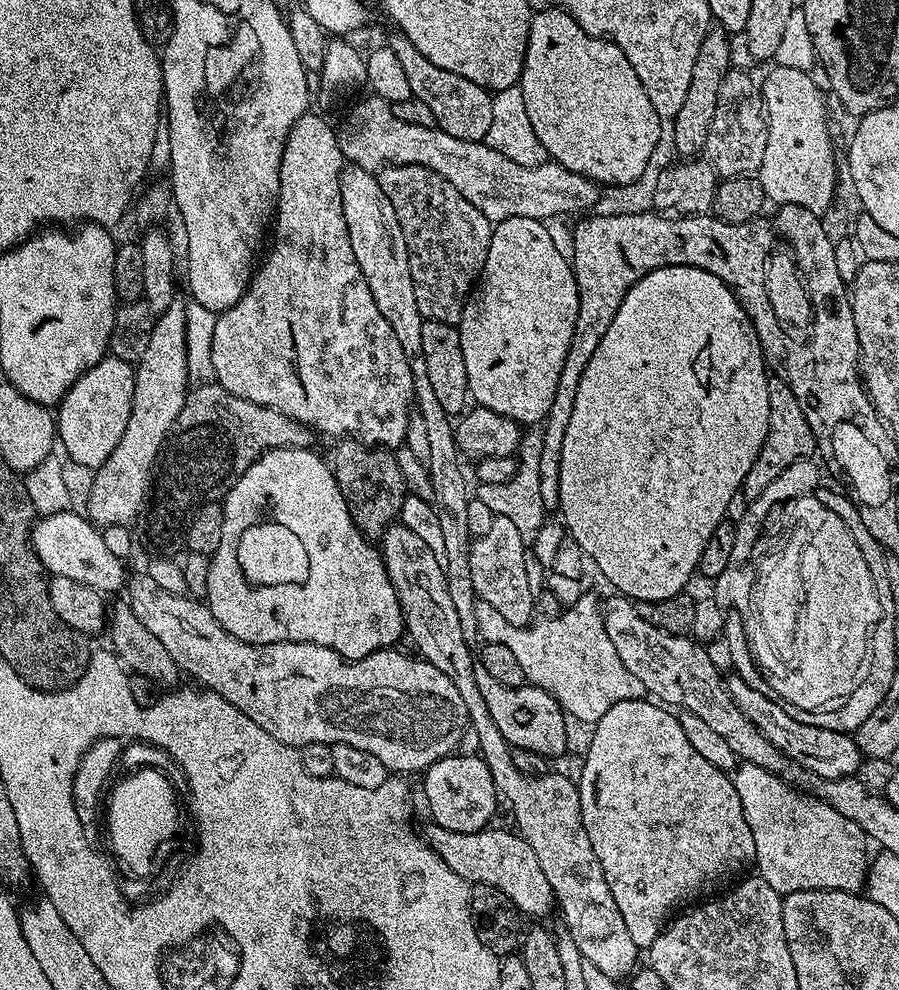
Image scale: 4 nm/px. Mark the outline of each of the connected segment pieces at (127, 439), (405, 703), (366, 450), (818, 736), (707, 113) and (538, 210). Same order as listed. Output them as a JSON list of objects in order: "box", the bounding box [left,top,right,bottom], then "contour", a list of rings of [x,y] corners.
[{"box":[86,299,190,528],"contour":[[[173,299],[171,306],[165,312],[156,316],[156,325],[152,327],[150,343],[146,345],[146,354],[137,364],[136,381],[134,382],[134,402],[130,406],[130,422],[126,422],[126,430],[122,438],[118,438],[118,446],[102,462],[100,468],[95,469],[95,476],[86,501],[86,515],[93,524],[108,528],[115,524],[131,525],[141,515],[146,503],[146,497],[152,483],[152,470],[156,466],[156,459],[160,457],[160,447],[168,436],[170,426],[174,426],[174,418],[182,410],[184,400],[190,391],[190,379],[187,372],[187,310],[185,301]]]},{"box":[126,574,470,774],"contour":[[[140,574],[127,581],[126,584],[126,602],[132,607],[134,618],[138,618],[138,622],[154,635],[158,642],[169,651],[171,658],[180,668],[181,673],[190,674],[201,687],[207,688],[209,691],[219,694],[220,697],[230,702],[232,706],[238,707],[242,714],[246,714],[252,722],[266,730],[266,734],[270,734],[272,740],[276,740],[282,746],[301,750],[310,743],[322,743],[327,745],[345,744],[346,746],[358,746],[358,750],[366,750],[366,754],[374,754],[374,758],[378,758],[378,762],[382,762],[382,766],[386,766],[389,773],[392,774],[408,774],[404,772],[423,773],[434,762],[438,762],[443,756],[451,756],[460,747],[460,740],[464,737],[465,732],[469,731],[470,725],[467,716],[465,703],[462,702],[461,695],[458,694],[457,687],[450,682],[450,678],[442,674],[441,670],[436,670],[424,659],[417,658],[415,655],[407,656],[404,652],[396,652],[400,650],[381,650],[379,652],[371,652],[366,658],[361,660],[348,660],[344,656],[339,656],[334,650],[330,650],[326,646],[318,646],[317,644],[303,644],[302,642],[278,642],[277,644],[252,644],[244,643],[240,639],[235,638],[228,631],[222,630],[221,623],[218,622],[212,611],[209,610],[207,603],[201,602],[199,599],[193,599],[192,596],[185,594],[170,594],[170,590],[162,590],[162,586],[158,586],[158,582],[154,582],[154,578],[150,578],[147,574]]]},{"box":[334,438,406,537],"contour":[[[351,438],[341,439],[337,444],[340,445],[336,448],[334,471],[352,521],[364,536],[383,537],[384,532],[399,517],[400,507],[404,505],[406,489],[399,463],[391,451],[380,446],[369,446]]]},{"box":[726,675,862,780],"contour":[[[729,675],[726,683],[730,698],[734,698],[738,710],[742,710],[742,714],[746,714],[746,718],[750,718],[750,722],[754,722],[754,726],[758,726],[758,730],[762,730],[762,734],[766,734],[766,738],[770,738],[770,742],[774,742],[774,746],[778,746],[778,750],[785,752],[791,760],[827,780],[856,776],[859,773],[862,763],[860,748],[849,733],[798,722],[798,718],[794,718],[783,703],[777,702],[767,691],[759,692],[746,686],[740,676]]]},{"box":[671,26,732,158],"contour":[[[716,26],[706,34],[702,46],[698,50],[698,58],[694,62],[694,74],[690,78],[690,90],[686,90],[686,102],[682,102],[682,110],[671,121],[672,140],[681,152],[681,157],[692,158],[705,151],[707,134],[710,133],[711,119],[714,118],[718,105],[719,87],[723,78],[732,68],[732,41],[725,29]]]},{"box":[338,94,601,222],"contour":[[[368,94],[365,100],[360,100],[344,116],[344,121],[338,124],[340,149],[345,161],[357,168],[364,168],[367,172],[375,173],[377,170],[390,164],[417,164],[426,166],[438,174],[442,174],[486,218],[499,222],[506,218],[534,218],[545,222],[551,221],[551,216],[560,216],[563,212],[578,212],[582,208],[592,208],[600,200],[601,185],[586,178],[582,174],[574,174],[574,170],[566,170],[561,164],[545,162],[542,164],[519,164],[511,156],[498,154],[486,142],[479,140],[463,140],[454,138],[454,134],[446,134],[441,128],[435,126],[414,126],[414,122],[402,122],[392,113],[388,101],[381,96]]]}]

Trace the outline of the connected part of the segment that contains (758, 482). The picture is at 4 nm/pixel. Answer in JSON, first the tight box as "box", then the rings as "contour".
{"box":[742,376,817,502],"contour":[[[772,376],[768,382],[768,393],[770,422],[766,442],[758,458],[754,458],[754,466],[747,468],[748,473],[742,489],[742,496],[745,496],[745,501],[748,502],[756,500],[758,494],[762,494],[762,490],[766,490],[766,486],[770,486],[770,482],[774,482],[774,478],[782,474],[782,470],[794,466],[794,462],[809,459],[817,451],[816,436],[810,430],[810,422],[806,422],[806,414],[802,414],[802,406],[798,398],[794,398],[794,390],[790,390],[790,386],[782,382],[782,378]]]}

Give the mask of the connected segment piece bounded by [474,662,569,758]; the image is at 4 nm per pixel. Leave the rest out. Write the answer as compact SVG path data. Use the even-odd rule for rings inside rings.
M476 662L474 666L475 681L482 692L483 701L490 710L490 715L497 723L498 730L512 748L534 750L534 754L542 754L549 758L565 755L567 744L567 726L569 721L558 701L546 690L533 687L531 690L517 690L502 686L482 666Z

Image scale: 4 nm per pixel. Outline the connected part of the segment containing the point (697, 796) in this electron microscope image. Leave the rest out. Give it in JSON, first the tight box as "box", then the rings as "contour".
{"box":[578,698,756,950],"contour":[[[648,698],[627,700],[610,706],[610,710],[606,710],[606,714],[602,714],[600,722],[596,724],[593,740],[590,742],[588,752],[582,757],[582,763],[584,765],[581,766],[580,778],[578,777],[582,825],[585,826],[586,833],[590,836],[590,843],[598,856],[598,863],[602,866],[606,883],[610,886],[610,891],[614,896],[614,902],[618,904],[618,911],[622,914],[623,921],[626,922],[627,931],[639,950],[646,950],[652,945],[654,938],[658,938],[658,934],[664,931],[670,917],[681,906],[691,905],[693,902],[707,897],[712,894],[707,894],[707,892],[714,891],[719,884],[727,885],[729,882],[735,881],[741,874],[747,873],[748,867],[750,869],[753,867],[756,858],[754,834],[750,834],[750,822],[746,822],[744,817],[741,799],[738,798],[733,777],[727,772],[718,770],[718,766],[710,766],[710,762],[706,762],[706,758],[702,758],[702,754],[694,751],[694,746],[690,746],[690,742],[686,738],[686,730],[682,730],[680,717],[675,711]]]}

